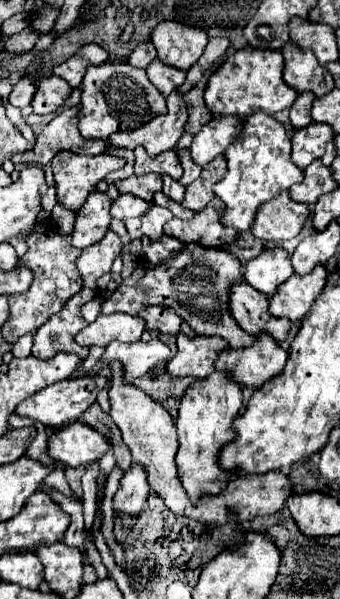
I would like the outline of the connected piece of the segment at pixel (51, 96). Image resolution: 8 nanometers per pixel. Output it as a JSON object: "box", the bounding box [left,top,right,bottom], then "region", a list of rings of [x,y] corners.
{"box":[33,76,71,114],"region":[[[43,76],[35,82],[35,94],[33,94],[33,114],[51,114],[55,112],[63,100],[69,96],[71,86],[63,82],[63,78],[55,76]]]}

